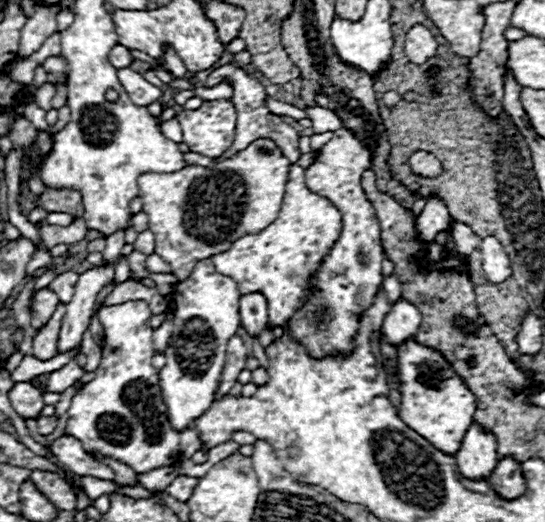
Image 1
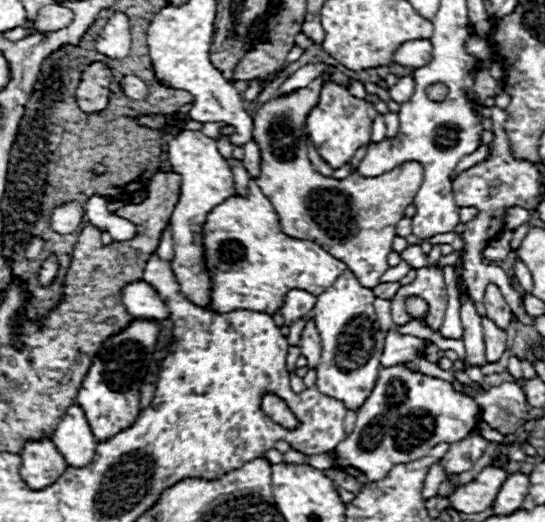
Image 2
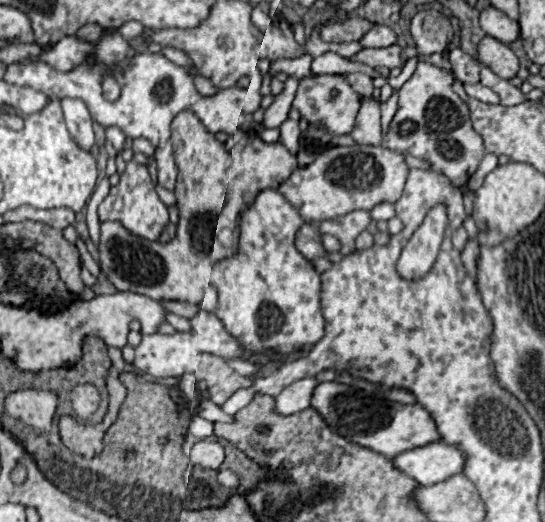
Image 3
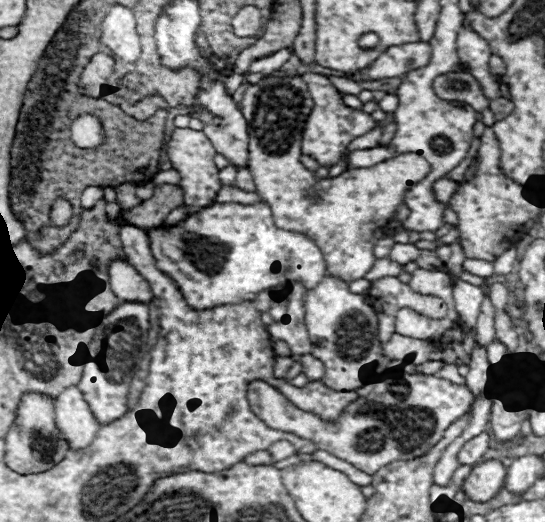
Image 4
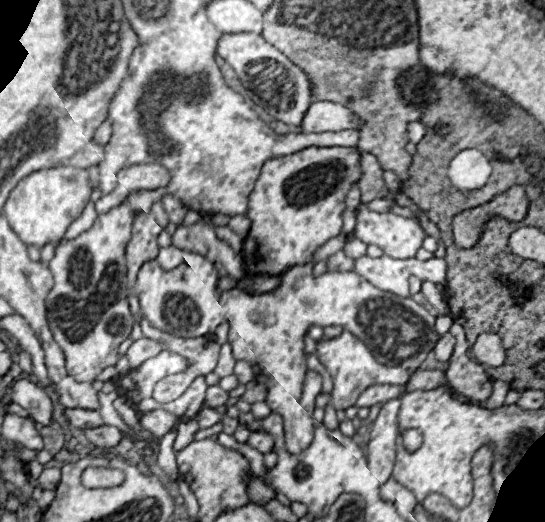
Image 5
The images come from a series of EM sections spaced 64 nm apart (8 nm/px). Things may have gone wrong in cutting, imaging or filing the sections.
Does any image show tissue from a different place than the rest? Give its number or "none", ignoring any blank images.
none

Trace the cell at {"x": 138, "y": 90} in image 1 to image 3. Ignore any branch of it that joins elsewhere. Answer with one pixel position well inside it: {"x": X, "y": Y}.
{"x": 115, "y": 133}

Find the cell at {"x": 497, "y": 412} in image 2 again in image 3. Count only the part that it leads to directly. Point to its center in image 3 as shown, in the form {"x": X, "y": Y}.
{"x": 431, "y": 32}

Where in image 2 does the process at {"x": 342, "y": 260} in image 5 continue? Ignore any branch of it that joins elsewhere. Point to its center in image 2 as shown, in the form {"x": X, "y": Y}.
{"x": 252, "y": 151}

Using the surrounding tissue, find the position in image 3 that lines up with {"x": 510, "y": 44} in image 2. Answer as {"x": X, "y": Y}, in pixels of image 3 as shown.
{"x": 62, "y": 17}

